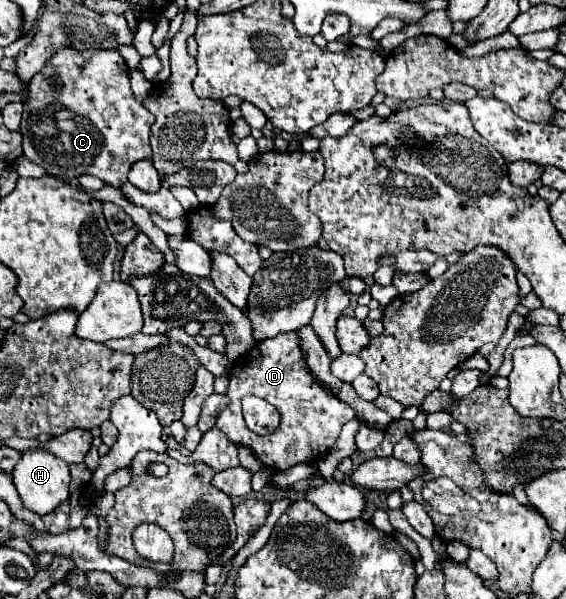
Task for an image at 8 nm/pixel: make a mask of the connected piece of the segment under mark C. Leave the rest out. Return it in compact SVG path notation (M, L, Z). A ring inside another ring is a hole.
M62 47L44 65L44 71L36 73L28 83L28 99L24 101L24 113L20 131L24 135L24 155L46 169L46 173L74 181L80 175L94 175L112 187L122 187L128 183L128 171L132 163L140 159L150 159L150 127L154 117L134 99L130 89L130 73L124 57L118 49L86 49L76 51L72 47ZM48 105L62 105L72 113L46 113Z

